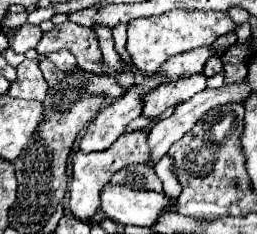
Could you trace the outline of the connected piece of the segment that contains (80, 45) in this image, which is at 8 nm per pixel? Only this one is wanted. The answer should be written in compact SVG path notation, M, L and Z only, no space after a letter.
M63 23L55 25L49 32L44 32L37 44L37 52L41 56L47 56L57 50L69 50L75 58L79 68L91 70L95 74L107 74L115 76L117 82L127 90L131 88L133 82L133 72L125 66L125 74L117 74L113 68L105 66L101 62L101 50L97 44L97 38L92 30L91 33L83 33L83 27L76 27L75 23Z

